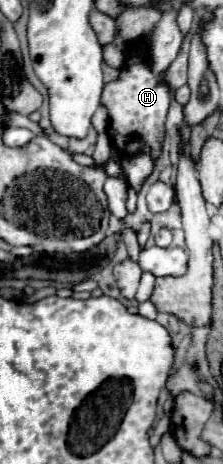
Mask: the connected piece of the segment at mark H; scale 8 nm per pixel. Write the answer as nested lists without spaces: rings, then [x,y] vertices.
[[[143,42],[127,44],[125,62],[119,70],[119,78],[105,84],[101,104],[109,112],[107,134],[113,142],[115,152],[123,158],[131,158],[143,152],[157,160],[165,140],[165,118],[171,104],[171,88],[165,80],[165,72],[153,72],[147,48],[141,44]]]

